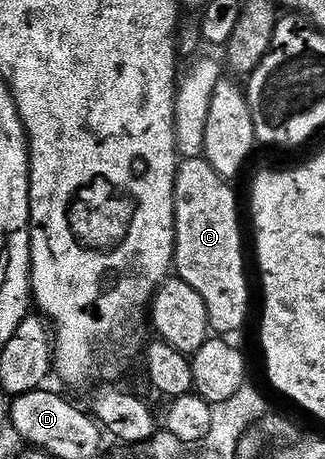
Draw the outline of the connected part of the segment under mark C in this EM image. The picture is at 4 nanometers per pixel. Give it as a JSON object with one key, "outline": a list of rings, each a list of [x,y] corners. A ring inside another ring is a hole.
{"outline":[[[204,157],[183,158],[178,164],[176,202],[180,212],[180,242],[176,247],[176,271],[200,297],[208,309],[211,328],[219,336],[234,337],[250,319],[250,279],[246,276],[246,251],[242,248],[242,219],[238,216],[238,195],[231,184]]]}

